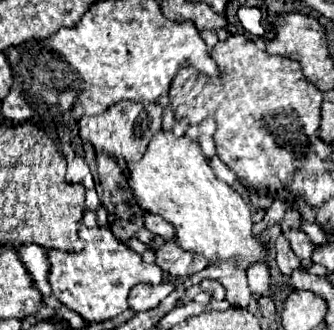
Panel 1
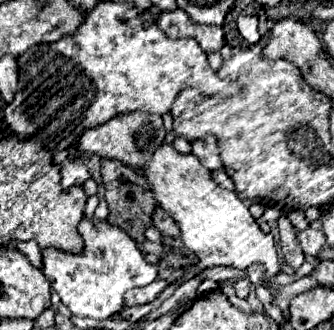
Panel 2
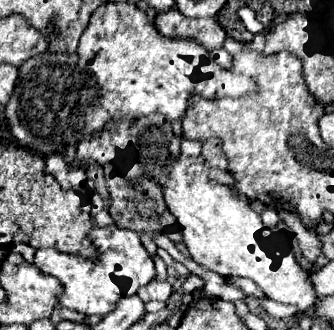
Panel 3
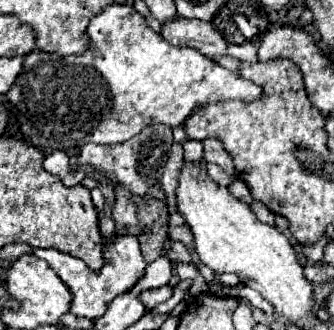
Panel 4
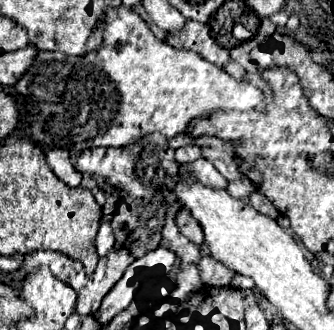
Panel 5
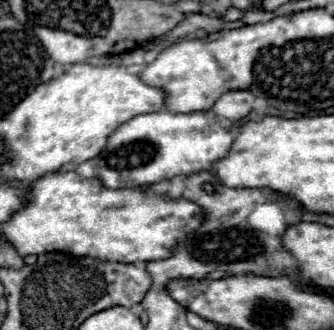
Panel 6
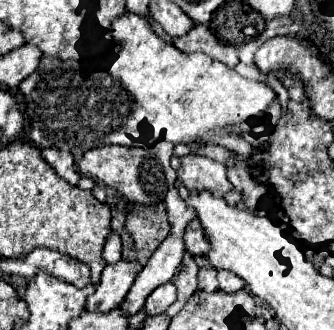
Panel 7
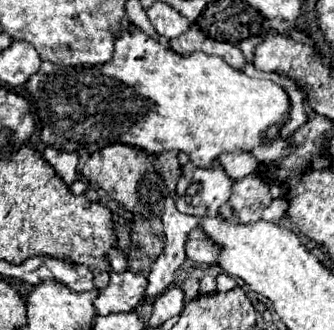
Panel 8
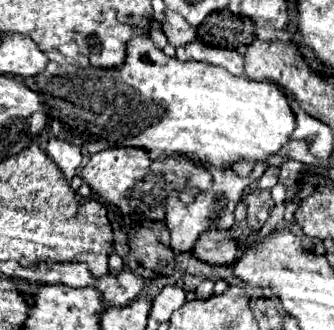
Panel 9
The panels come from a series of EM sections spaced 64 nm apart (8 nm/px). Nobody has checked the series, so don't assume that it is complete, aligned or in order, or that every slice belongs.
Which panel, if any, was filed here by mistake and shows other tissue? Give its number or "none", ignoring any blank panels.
6

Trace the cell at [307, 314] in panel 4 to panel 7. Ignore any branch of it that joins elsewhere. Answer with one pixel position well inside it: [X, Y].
[252, 247]

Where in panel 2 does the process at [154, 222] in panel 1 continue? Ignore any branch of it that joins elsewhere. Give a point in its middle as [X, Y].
[168, 226]

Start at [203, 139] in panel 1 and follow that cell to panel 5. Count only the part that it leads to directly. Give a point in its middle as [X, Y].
[225, 163]

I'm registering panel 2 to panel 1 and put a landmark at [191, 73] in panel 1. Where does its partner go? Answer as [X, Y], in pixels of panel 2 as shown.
[191, 86]

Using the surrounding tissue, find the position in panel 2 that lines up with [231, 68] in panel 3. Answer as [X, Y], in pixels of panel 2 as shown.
[228, 76]

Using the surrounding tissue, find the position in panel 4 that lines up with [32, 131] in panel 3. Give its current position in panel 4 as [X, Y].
[32, 123]

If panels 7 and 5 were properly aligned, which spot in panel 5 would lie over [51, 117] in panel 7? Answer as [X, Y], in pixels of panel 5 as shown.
[54, 114]

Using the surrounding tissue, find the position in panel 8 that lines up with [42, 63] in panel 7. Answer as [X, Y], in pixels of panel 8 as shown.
[39, 64]

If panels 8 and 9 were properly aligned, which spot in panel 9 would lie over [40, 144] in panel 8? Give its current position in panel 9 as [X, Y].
[42, 137]

